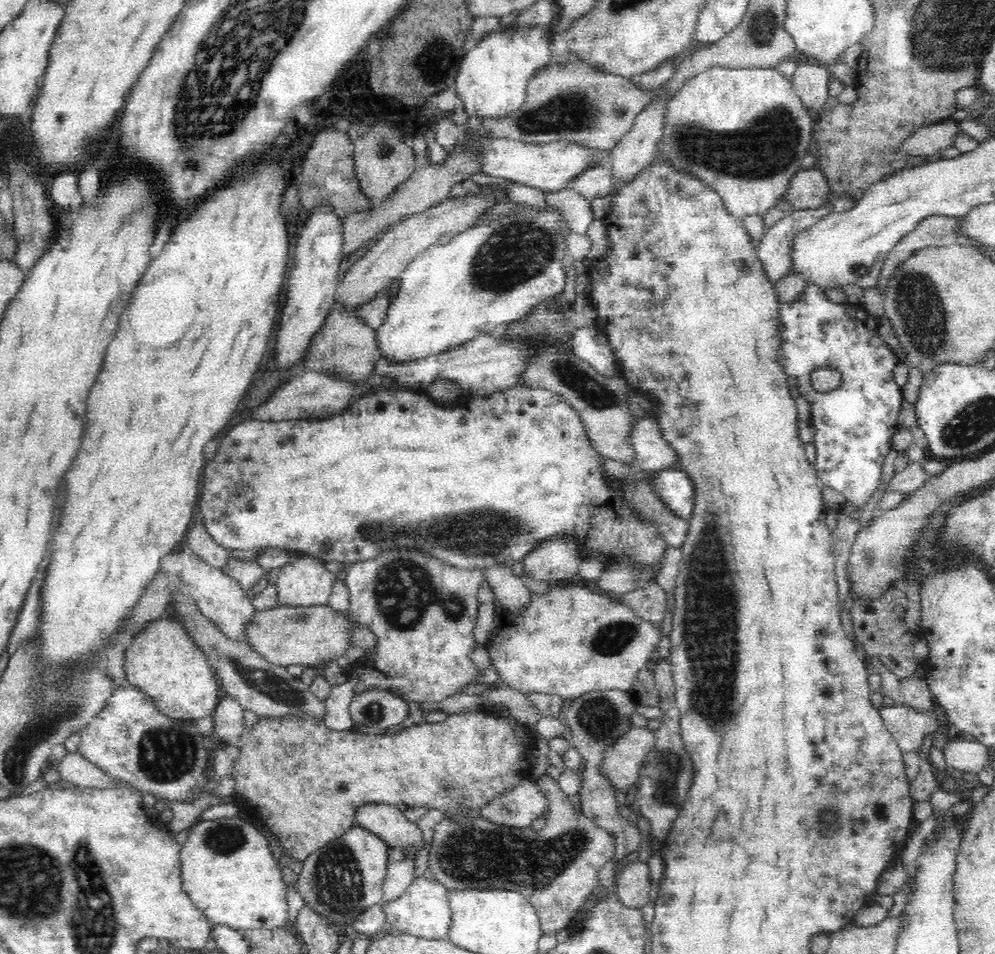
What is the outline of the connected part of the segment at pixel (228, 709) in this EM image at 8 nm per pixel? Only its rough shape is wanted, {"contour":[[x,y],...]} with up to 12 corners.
{"contour":[[224,696],[211,716],[214,737],[236,740],[245,727],[244,711]]}

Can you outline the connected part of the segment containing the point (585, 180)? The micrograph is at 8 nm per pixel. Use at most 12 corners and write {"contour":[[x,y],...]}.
{"contour":[[594,166],[569,185],[584,198],[604,198],[612,169]]}

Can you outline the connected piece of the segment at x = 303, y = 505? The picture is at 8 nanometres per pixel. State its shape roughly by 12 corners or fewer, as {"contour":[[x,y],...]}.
{"contour":[[562,393],[236,420],[225,549],[511,567],[670,546]]}

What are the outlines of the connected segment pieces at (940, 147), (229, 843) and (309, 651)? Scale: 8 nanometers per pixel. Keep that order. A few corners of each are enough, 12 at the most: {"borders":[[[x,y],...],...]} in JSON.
{"borders":[[[948,119],[916,130],[903,153],[927,157],[952,151],[963,132]],[[239,816],[184,833],[180,878],[213,925],[288,925],[274,843]],[[255,610],[244,640],[281,667],[346,653],[349,612]]]}

